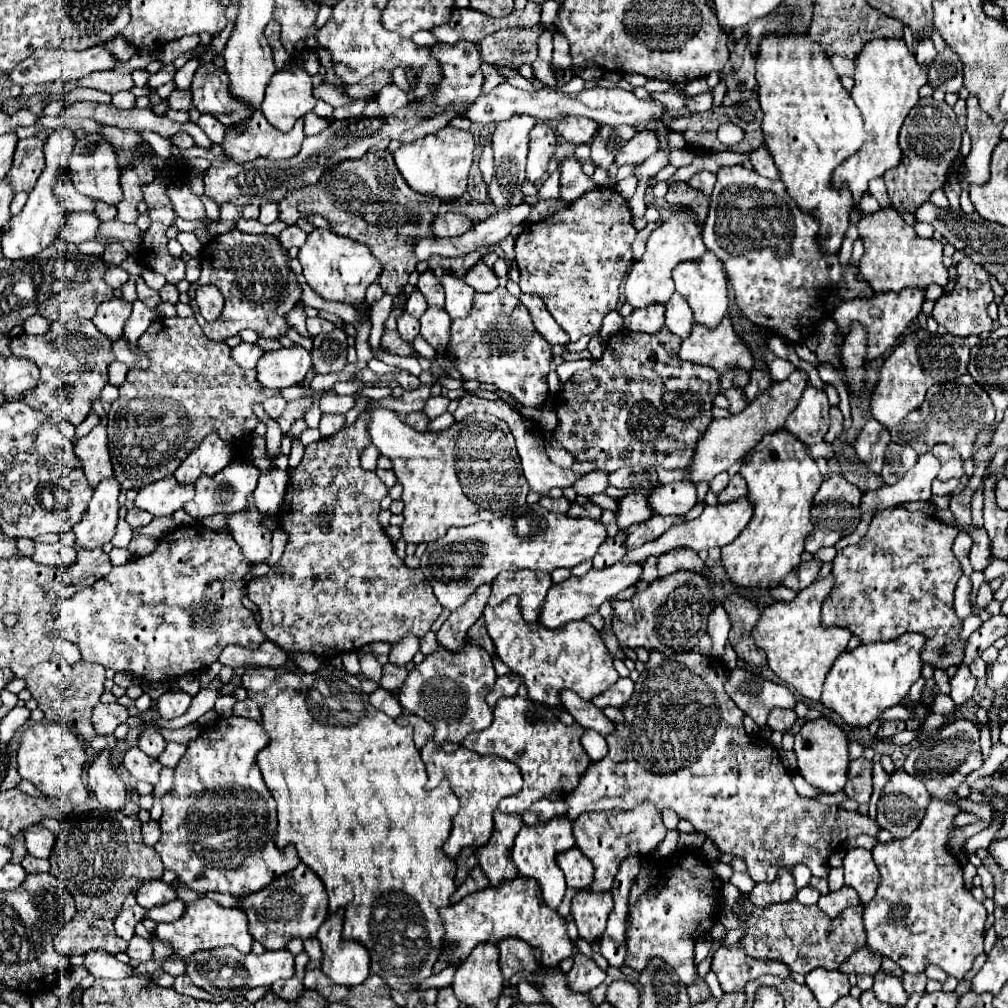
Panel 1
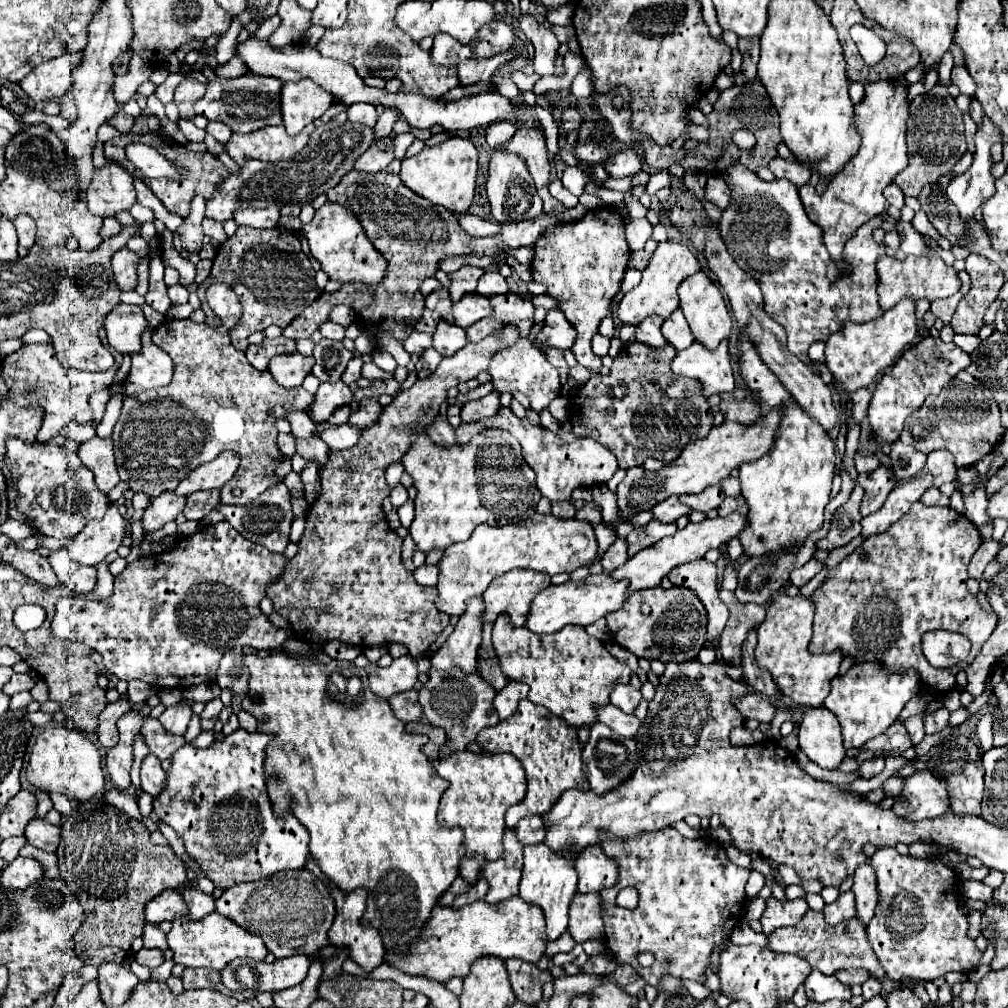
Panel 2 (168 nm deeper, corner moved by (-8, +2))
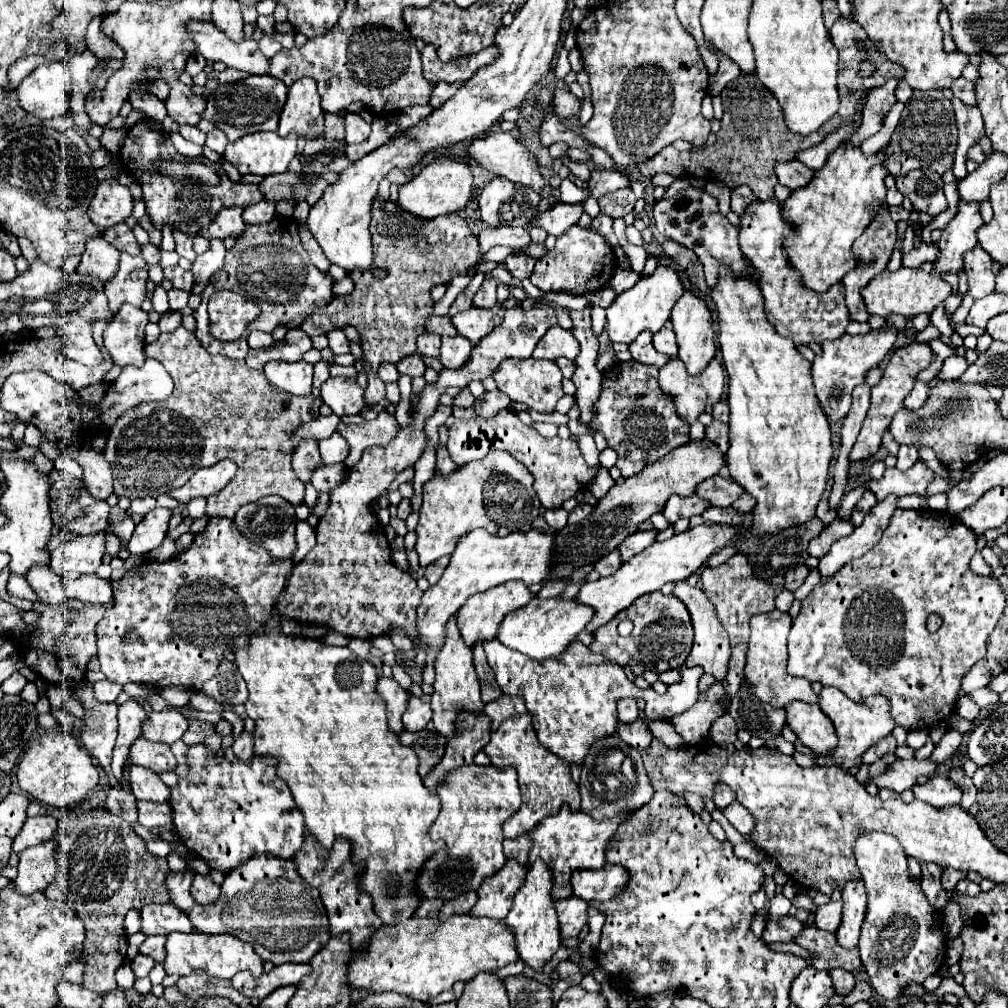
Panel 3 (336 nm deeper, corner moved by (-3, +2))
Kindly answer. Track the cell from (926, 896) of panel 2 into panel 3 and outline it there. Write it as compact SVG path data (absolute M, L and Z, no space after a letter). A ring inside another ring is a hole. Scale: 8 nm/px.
M881 831L865 833L855 841L853 853L857 867L863 873L869 899L859 941L861 963L875 993L885 1001L893 1001L903 995L903 989L909 983L923 983L941 969L945 937L943 933L929 931L937 911L921 893L919 883L909 879L907 855L895 837L883 835Z

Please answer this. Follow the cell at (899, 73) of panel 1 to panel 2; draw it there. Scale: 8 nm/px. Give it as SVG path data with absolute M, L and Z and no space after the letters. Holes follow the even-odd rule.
M882 79L866 83L864 99L856 105L858 127L862 129L862 147L856 157L828 183L822 195L816 193L818 173L814 171L810 181L800 187L800 199L808 213L814 213L814 223L824 229L824 243L836 265L846 271L848 265L842 261L842 249L848 237L868 219L882 213L886 199L882 195L884 187L894 181L894 177L908 165L906 149L906 121L910 115L908 83L904 79Z

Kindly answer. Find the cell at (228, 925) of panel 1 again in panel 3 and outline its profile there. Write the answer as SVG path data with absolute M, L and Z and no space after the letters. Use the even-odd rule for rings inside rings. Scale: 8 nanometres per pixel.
M171 933L165 943L165 971L167 975L185 977L197 971L205 971L211 977L219 979L233 979L239 971L249 971L253 977L261 977L263 973L263 961L257 957L253 947L249 943L243 943L231 935L205 935L205 933Z

